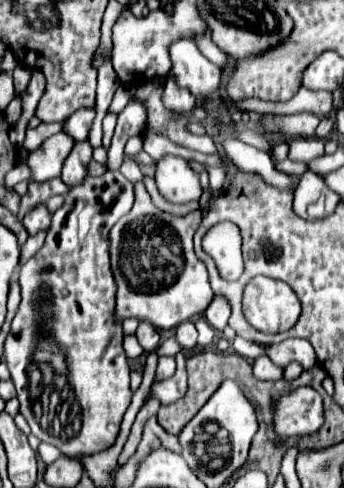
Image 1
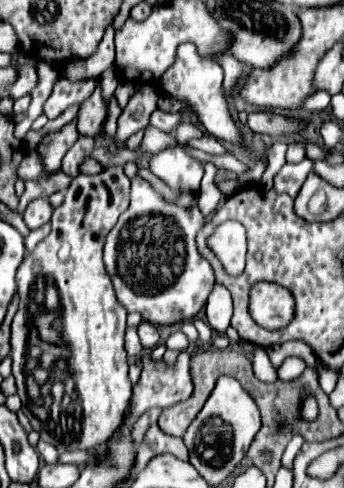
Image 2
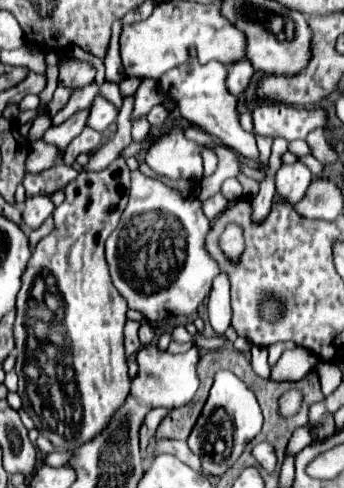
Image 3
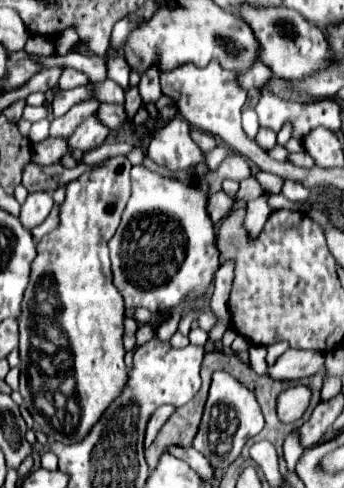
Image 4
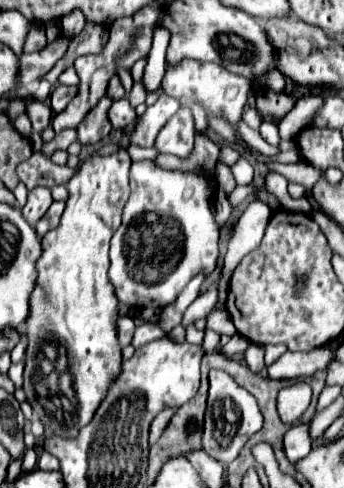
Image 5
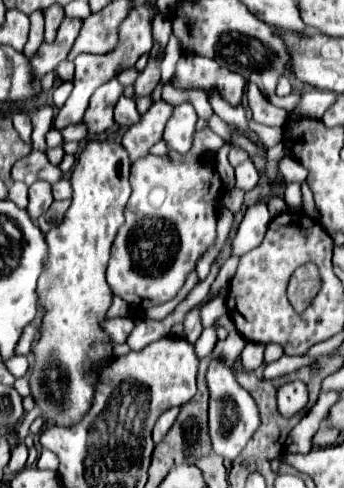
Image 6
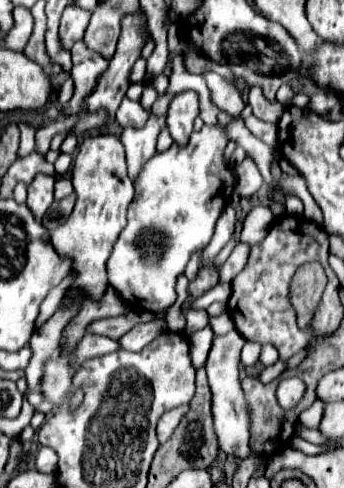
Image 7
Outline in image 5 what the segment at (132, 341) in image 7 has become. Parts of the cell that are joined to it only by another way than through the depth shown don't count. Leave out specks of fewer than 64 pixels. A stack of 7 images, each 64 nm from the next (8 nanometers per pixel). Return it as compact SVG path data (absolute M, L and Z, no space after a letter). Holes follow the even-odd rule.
M144 322L144 324L140 324L140 326L136 328L134 338L132 338L132 346L134 346L134 348L140 348L140 346L152 342L152 340L162 338L162 336L164 336L164 332L160 330L160 326L158 326L156 322Z

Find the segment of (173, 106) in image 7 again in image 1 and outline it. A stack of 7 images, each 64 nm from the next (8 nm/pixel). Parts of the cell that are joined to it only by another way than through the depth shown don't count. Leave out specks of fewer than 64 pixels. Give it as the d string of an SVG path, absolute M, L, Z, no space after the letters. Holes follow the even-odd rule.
M162 158L156 164L156 186L158 192L172 204L198 202L202 196L198 174L188 168L184 158Z

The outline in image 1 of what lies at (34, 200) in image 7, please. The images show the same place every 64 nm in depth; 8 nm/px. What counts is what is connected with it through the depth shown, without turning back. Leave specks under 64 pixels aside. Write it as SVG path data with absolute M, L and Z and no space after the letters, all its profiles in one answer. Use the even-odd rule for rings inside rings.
M44 204L36 206L24 216L22 224L24 224L24 228L28 230L30 236L34 236L38 232L48 232L48 228L50 228L50 212L46 210Z

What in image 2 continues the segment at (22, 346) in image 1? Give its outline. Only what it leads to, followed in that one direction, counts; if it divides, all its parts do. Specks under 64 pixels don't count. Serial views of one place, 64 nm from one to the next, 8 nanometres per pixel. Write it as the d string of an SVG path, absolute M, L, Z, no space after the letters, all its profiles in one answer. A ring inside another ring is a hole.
M122 166L104 168L96 176L76 176L68 186L64 202L54 208L50 222L52 232L34 248L34 252L26 254L16 274L20 308L12 320L10 336L12 376L16 378L22 412L28 416L32 428L44 442L54 444L60 452L100 448L100 444L110 440L120 428L132 398L124 350L126 310L114 296L114 286L102 260L106 234L116 224L118 216L128 210L128 204L130 180L124 176ZM44 330L52 330L58 340L44 338Z

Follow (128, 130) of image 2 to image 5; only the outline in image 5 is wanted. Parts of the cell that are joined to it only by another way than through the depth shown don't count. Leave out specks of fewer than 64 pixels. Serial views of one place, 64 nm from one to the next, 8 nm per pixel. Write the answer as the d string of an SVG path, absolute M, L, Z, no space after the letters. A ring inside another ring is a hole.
M160 28L160 30L156 30L154 42L152 42L152 48L148 54L148 64L144 68L144 78L142 78L142 84L148 94L152 94L160 88L162 76L166 72L166 60L164 60L166 48L168 48L168 32Z

